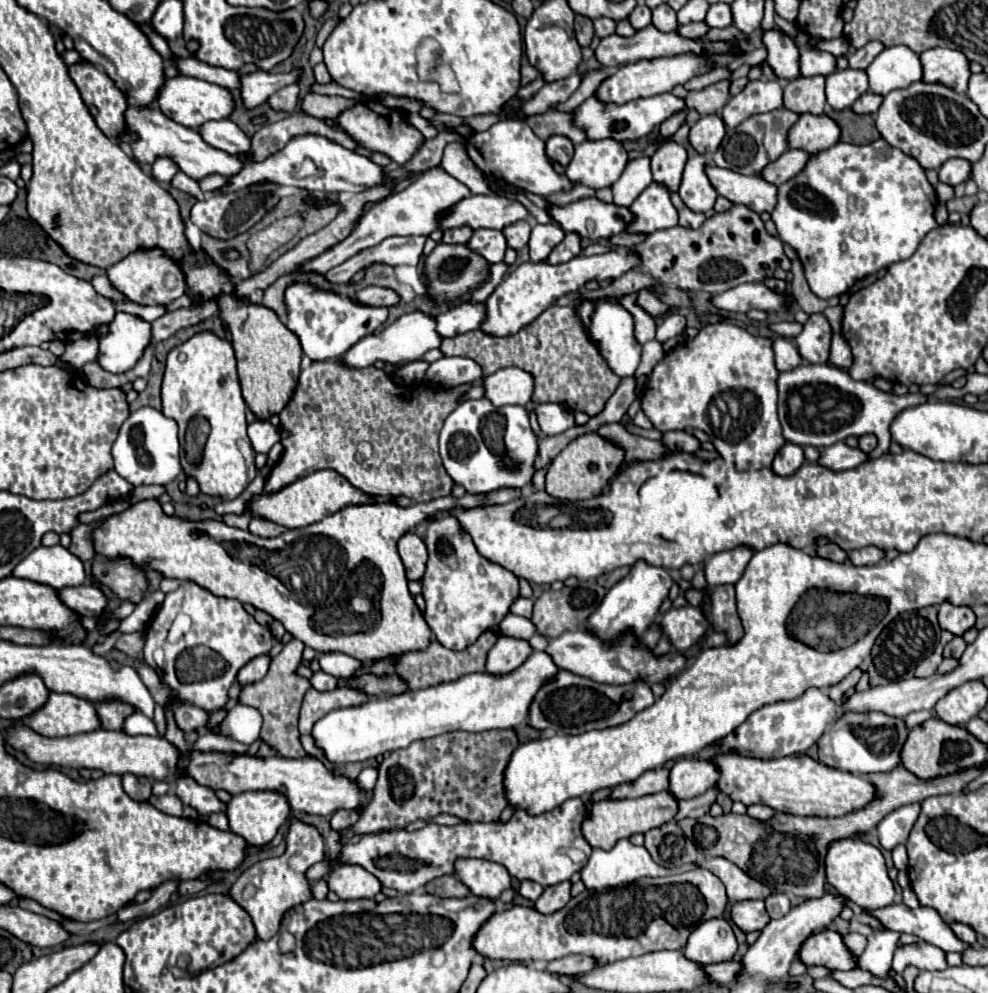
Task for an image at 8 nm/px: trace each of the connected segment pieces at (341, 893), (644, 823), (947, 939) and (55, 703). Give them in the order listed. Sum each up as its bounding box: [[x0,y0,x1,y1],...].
[[328,865,382,899],[582,793,678,851],[872,903,968,953],[24,693,102,737]]

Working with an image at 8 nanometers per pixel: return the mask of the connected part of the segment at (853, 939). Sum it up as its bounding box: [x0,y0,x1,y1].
[842,933,866,957]

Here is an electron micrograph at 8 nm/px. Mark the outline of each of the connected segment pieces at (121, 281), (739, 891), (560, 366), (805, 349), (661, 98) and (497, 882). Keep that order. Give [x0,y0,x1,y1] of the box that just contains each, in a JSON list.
[[106,249,184,305],[698,859,770,901],[440,307,622,417],[794,313,832,363],[572,93,686,143],[454,859,510,901]]

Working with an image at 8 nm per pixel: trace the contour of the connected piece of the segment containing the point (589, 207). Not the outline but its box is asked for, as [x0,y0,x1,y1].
[550,197,632,241]

